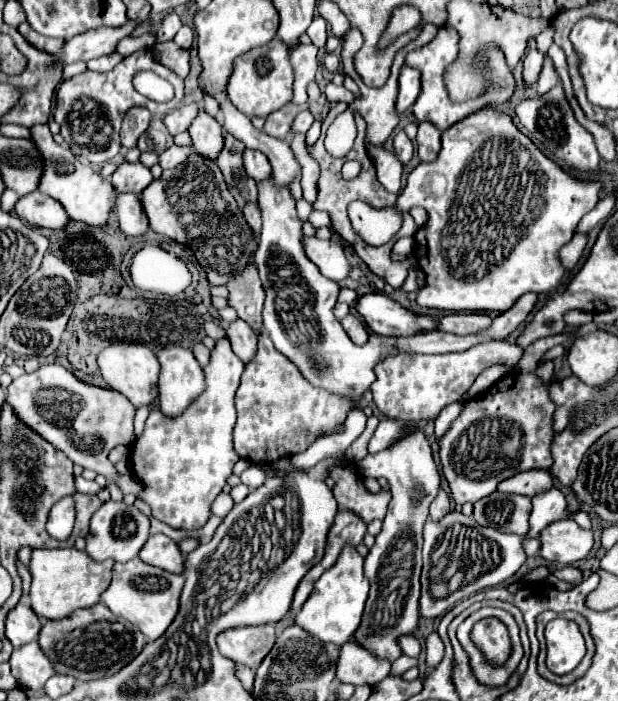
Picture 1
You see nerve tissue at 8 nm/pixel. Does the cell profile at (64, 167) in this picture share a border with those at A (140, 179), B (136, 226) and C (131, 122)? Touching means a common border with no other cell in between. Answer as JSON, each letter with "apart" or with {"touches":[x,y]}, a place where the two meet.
{"A":{"touches":[113,187]},"B":{"touches":[114,201]},"C":"apart"}

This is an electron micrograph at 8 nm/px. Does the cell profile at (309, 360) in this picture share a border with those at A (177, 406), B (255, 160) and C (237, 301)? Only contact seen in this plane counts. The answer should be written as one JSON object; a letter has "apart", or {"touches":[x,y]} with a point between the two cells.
{"A":"apart","B":{"touches":[264,178]},"C":{"touches":[262,287]}}

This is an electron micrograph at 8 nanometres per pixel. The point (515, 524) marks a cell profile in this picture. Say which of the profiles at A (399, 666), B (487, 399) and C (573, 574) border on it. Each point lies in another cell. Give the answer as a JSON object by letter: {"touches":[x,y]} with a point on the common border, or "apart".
{"A":"apart","B":{"touches":[483,497]},"C":"apart"}

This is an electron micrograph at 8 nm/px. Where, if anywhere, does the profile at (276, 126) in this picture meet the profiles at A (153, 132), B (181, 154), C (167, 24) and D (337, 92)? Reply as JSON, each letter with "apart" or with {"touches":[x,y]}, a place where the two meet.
{"A":"apart","B":"apart","C":"apart","D":"apart"}

